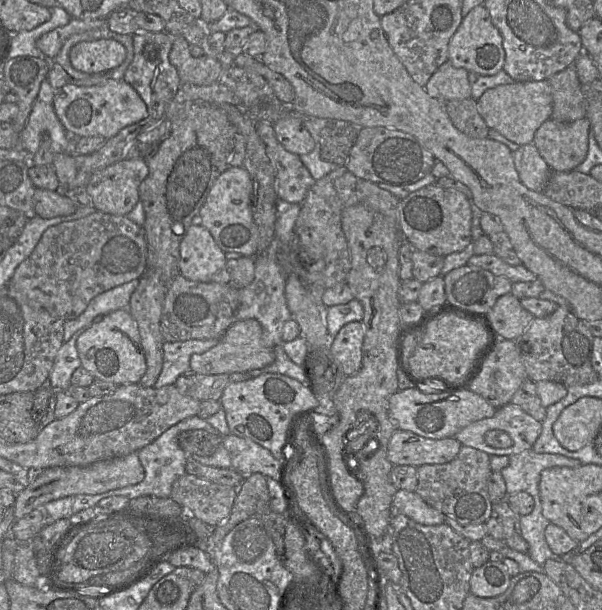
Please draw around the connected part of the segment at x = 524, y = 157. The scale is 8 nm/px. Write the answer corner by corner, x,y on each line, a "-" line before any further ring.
533,143
521,145
513,152
513,160
521,182
533,191
542,192
552,169
537,147

